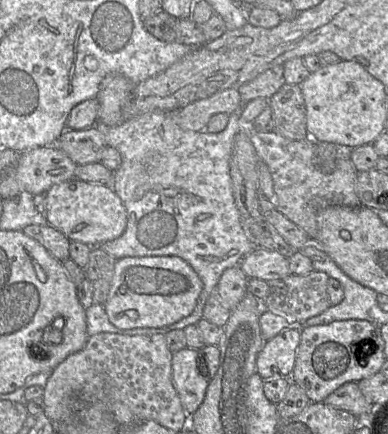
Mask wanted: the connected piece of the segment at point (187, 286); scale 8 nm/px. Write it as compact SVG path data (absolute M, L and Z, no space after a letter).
M123 257L115 263L104 307L109 321L120 329L162 327L189 316L196 306L202 287L198 274L180 257Z

